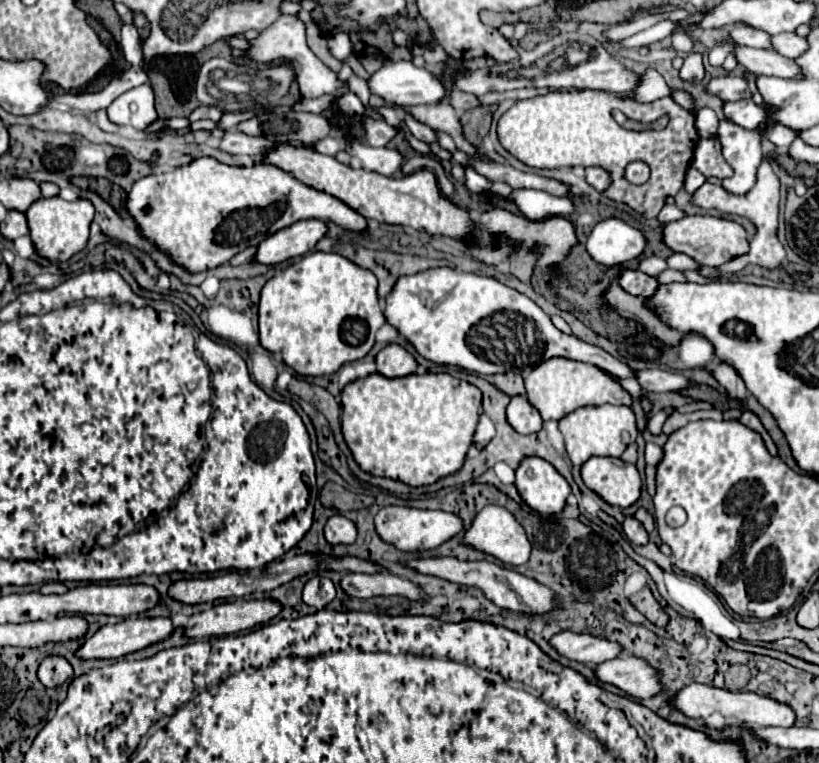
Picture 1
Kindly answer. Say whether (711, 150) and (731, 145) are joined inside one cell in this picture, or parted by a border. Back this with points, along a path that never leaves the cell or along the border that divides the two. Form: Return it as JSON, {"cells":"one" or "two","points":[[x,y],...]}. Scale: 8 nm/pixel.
{"cells":"two","points":[[717,137],[722,145],[724,158],[734,169],[734,175],[731,178],[722,180]]}

